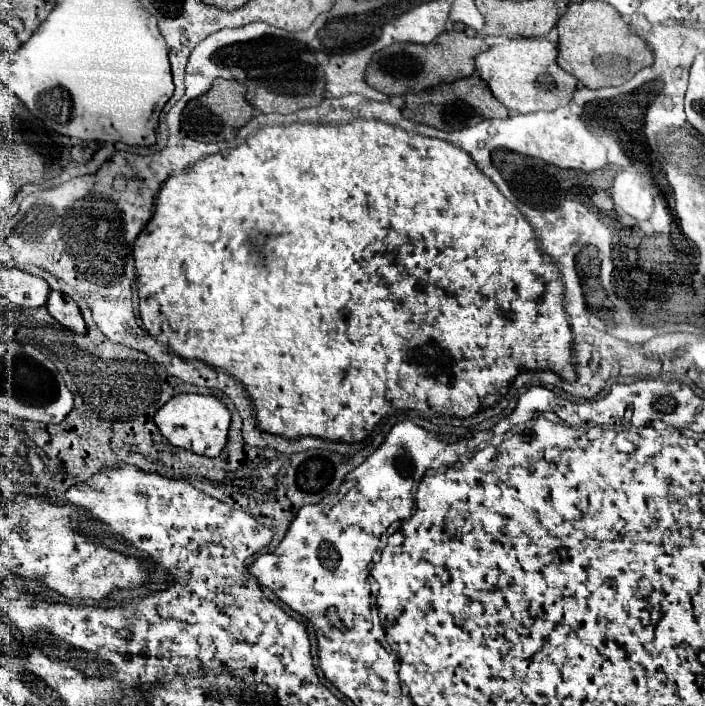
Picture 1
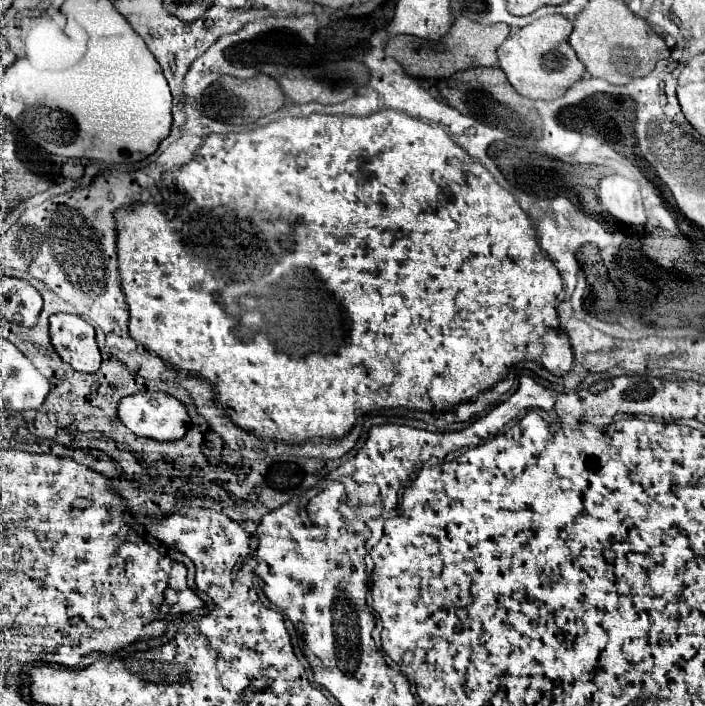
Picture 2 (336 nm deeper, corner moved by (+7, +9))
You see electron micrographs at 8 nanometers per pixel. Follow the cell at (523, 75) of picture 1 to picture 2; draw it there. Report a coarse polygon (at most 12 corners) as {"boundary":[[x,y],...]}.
{"boundary":[[547,14],[497,48],[511,86],[553,100],[585,74],[573,22]]}

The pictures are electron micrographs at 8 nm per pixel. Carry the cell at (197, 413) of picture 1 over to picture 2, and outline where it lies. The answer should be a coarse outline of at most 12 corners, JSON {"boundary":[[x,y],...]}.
{"boundary":[[163,392],[119,402],[133,434],[159,442],[183,438],[185,406]]}

